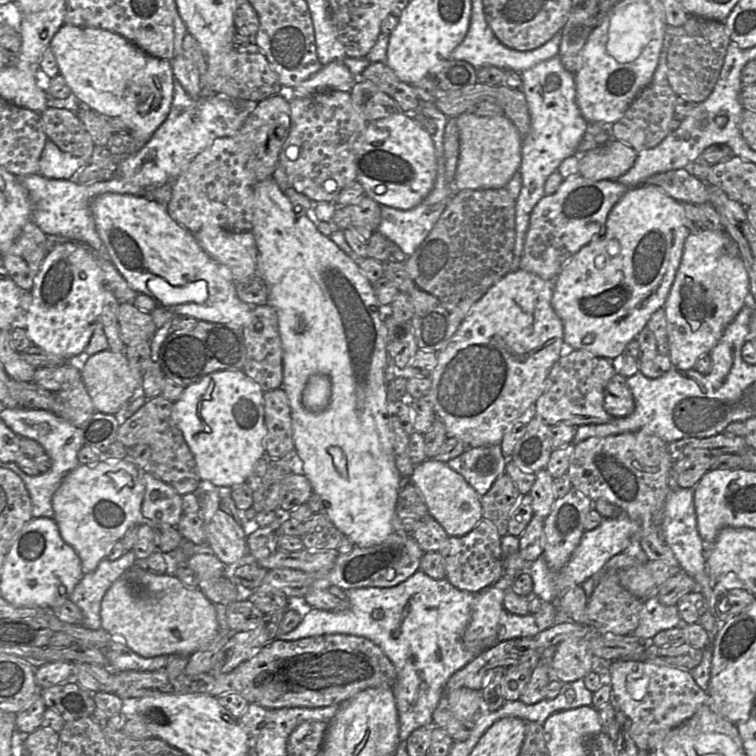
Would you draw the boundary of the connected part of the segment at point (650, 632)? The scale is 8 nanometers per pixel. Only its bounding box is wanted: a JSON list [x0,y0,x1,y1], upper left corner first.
[633,591,682,642]

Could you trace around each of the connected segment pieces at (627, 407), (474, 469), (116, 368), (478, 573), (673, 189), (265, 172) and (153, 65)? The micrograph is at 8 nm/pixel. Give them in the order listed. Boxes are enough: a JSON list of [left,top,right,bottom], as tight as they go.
[[604,373,635,418],[446,445,507,497],[78,349,144,415],[438,519,504,593],[644,169,709,205],[166,94,291,235],[49,24,173,147]]

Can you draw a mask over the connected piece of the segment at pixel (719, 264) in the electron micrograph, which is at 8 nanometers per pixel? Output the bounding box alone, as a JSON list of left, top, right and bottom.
[664,231,750,370]

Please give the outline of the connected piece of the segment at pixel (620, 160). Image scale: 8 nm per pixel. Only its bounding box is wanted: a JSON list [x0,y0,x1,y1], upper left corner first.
[579,139,637,180]

